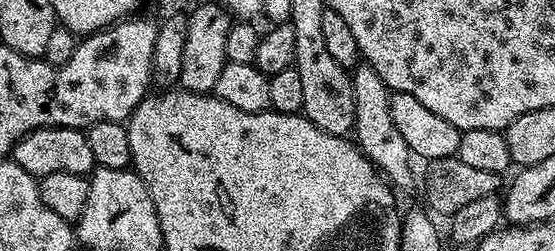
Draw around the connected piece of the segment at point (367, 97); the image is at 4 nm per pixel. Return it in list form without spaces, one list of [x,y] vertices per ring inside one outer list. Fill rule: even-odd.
[[[365,61],[353,68],[354,96],[356,97],[356,121],[353,138],[361,151],[374,162],[374,166],[395,188],[406,187],[410,183],[410,162],[412,156],[404,137],[396,130],[390,112],[391,90],[385,81]],[[398,186],[398,187],[397,187]]]

